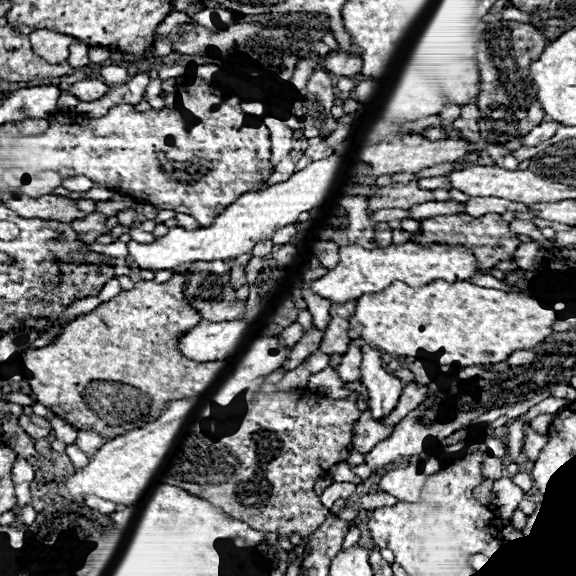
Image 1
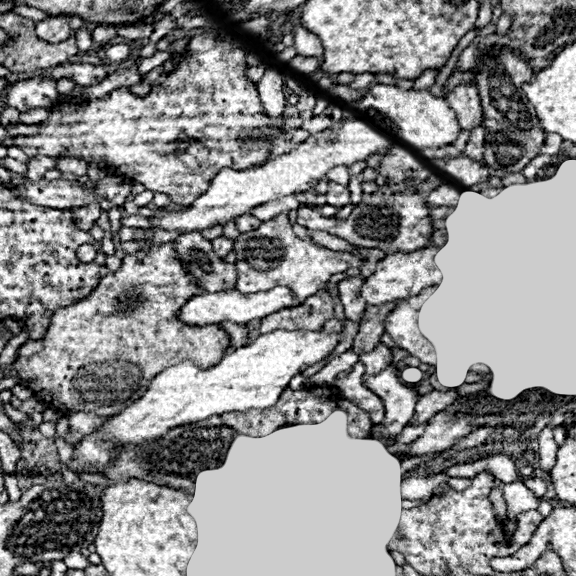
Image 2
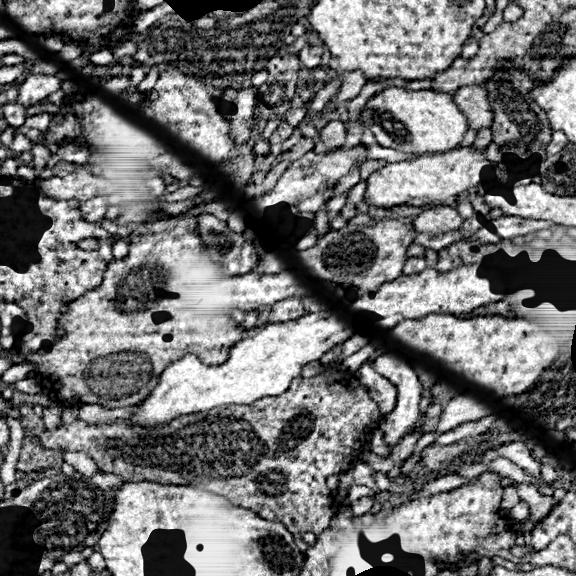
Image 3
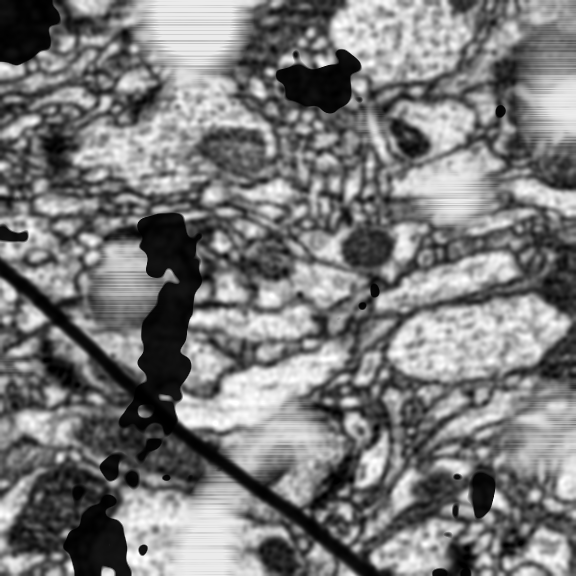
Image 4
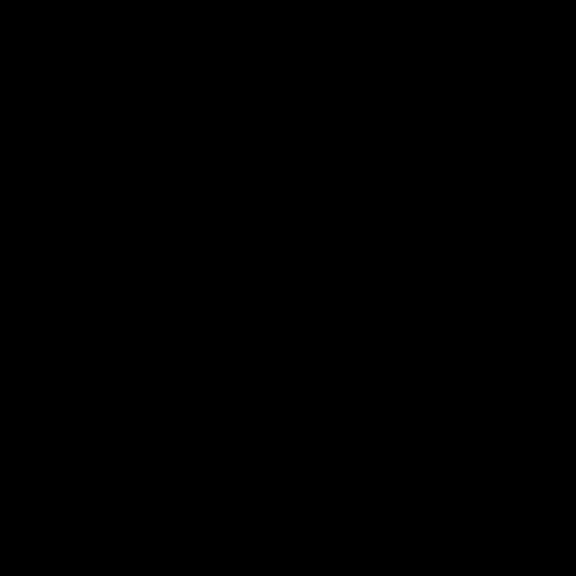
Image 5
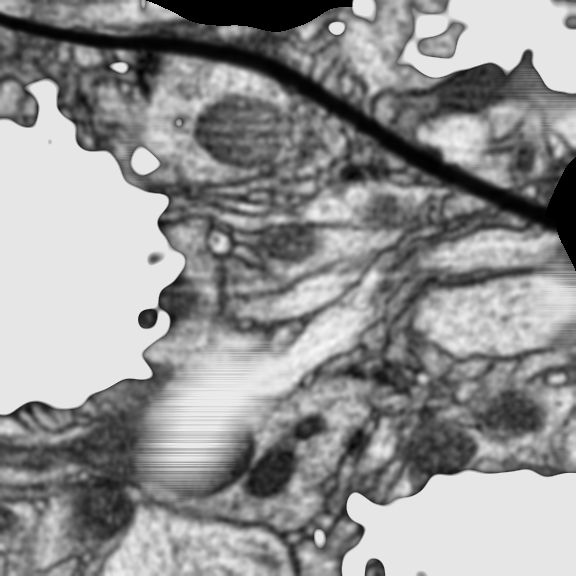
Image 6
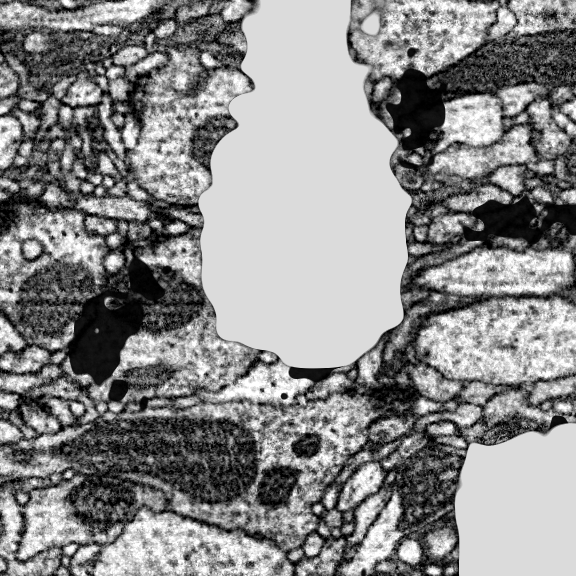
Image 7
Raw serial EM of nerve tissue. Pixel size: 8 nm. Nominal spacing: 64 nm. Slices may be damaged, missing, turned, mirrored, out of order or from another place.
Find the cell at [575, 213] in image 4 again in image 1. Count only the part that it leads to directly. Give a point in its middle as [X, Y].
[518, 186]

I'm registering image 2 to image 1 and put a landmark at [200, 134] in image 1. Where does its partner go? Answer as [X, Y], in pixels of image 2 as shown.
[194, 109]

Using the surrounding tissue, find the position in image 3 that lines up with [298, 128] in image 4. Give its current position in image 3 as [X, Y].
[280, 136]

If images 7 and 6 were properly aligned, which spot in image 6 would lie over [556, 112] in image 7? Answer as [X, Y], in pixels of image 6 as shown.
[548, 132]

